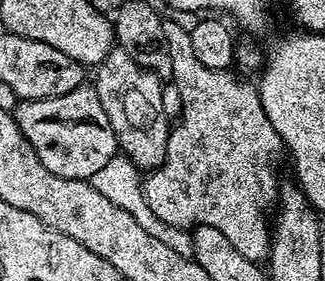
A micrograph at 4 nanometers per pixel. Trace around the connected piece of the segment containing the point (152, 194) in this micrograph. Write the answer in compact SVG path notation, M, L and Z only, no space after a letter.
M169 19L165 21L165 30L171 51L171 81L179 87L179 95L183 95L183 107L175 127L169 130L164 163L144 178L146 201L163 223L188 231L198 225L210 225L231 239L235 251L252 261L264 262L269 256L271 229L261 208L272 206L275 201L272 165L280 159L281 153L283 157L281 136L271 127L271 119L267 119L267 111L263 111L261 94L254 82L252 85L241 81L237 85L232 72L221 71L215 75L214 70L203 67L191 47L191 35L186 26L176 25Z

